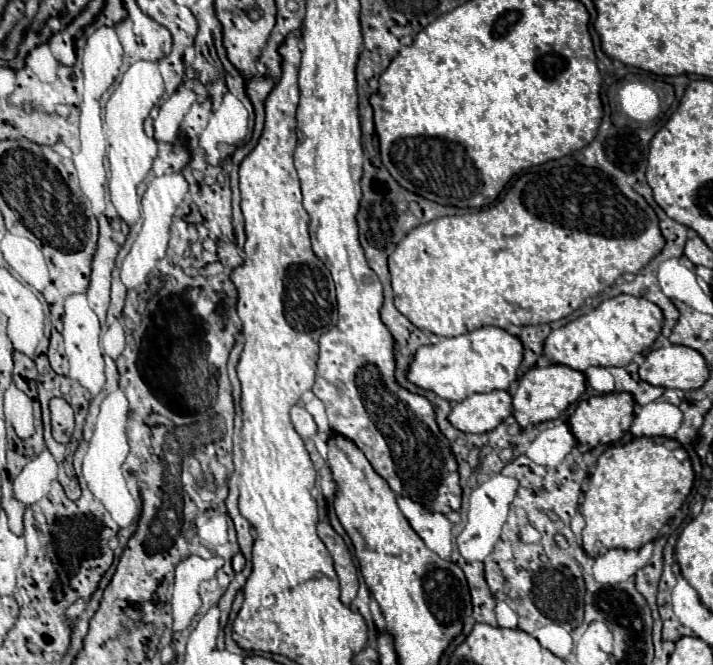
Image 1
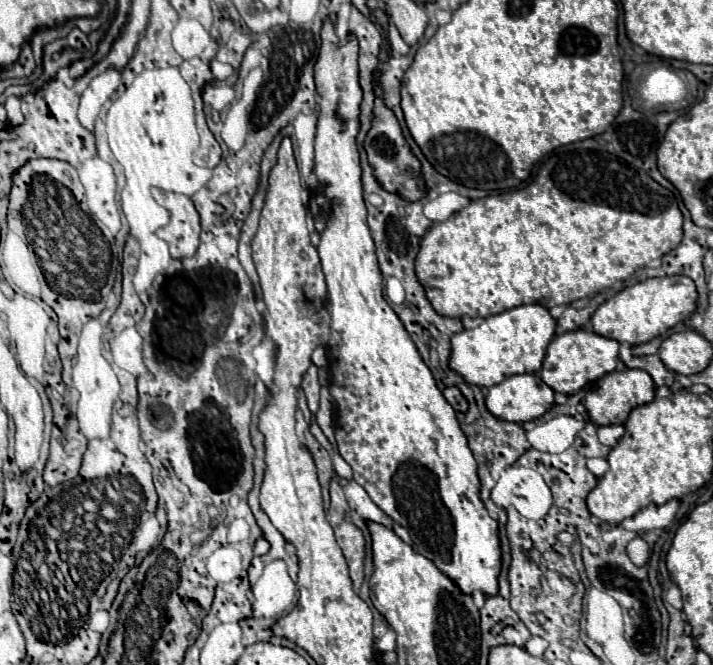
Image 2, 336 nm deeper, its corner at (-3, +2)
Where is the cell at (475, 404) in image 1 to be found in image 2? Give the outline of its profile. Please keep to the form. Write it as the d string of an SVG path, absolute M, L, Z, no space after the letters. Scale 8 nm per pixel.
M521 374L491 386L485 404L497 418L523 424L541 418L555 404L555 392L537 374Z

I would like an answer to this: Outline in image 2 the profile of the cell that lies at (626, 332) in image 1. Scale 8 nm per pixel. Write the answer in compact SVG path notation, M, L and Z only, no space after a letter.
M665 276L665 278L647 278L637 282L611 300L601 304L591 318L593 330L601 336L615 338L617 342L629 342L631 346L663 336L683 318L691 316L697 308L697 288L689 276Z

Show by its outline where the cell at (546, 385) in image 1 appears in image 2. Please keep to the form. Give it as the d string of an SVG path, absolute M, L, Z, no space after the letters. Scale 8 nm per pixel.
M577 328L565 334L559 334L553 338L553 342L549 344L547 356L543 360L543 368L541 368L541 378L545 380L545 384L549 384L555 392L563 392L563 394L575 394L577 390L581 390L587 382L599 380L601 376L609 374L615 370L619 362L619 342L613 338L605 338L595 334L593 330L585 330L585 328Z

